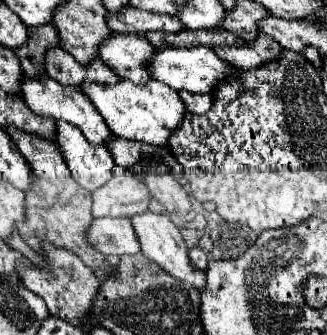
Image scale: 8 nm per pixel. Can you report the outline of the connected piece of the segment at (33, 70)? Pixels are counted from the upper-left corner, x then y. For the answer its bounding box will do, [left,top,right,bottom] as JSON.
[16,24,58,76]

